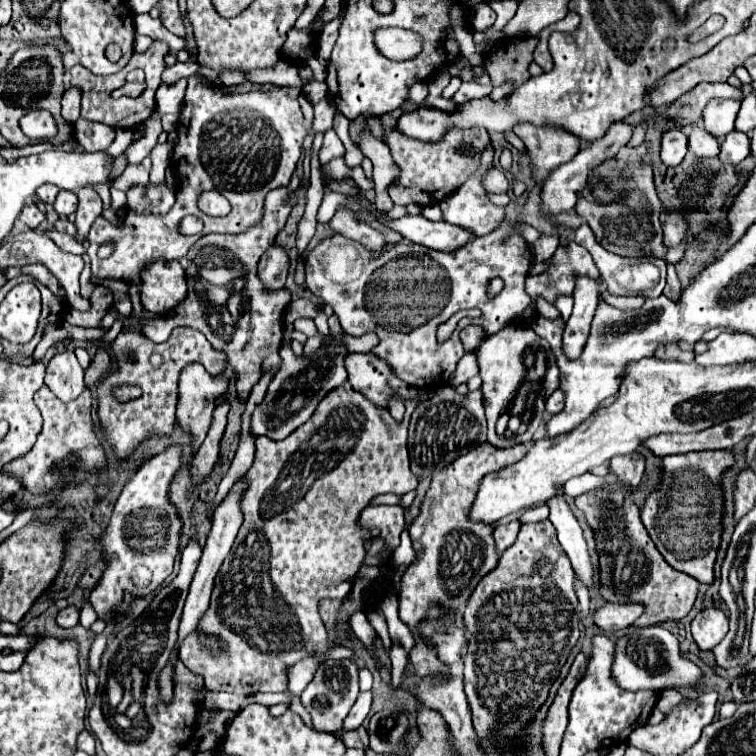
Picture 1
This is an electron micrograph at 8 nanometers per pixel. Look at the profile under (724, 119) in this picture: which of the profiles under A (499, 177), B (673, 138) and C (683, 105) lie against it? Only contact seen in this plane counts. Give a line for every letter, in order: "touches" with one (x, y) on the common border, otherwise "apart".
A: apart
B: apart
C: touches (713, 98)

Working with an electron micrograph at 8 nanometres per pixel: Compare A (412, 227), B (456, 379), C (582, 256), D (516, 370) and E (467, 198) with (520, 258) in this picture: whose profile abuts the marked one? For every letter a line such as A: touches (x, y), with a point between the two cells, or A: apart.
A: touches (436, 249)
B: touches (455, 367)
C: touches (526, 291)
D: touches (498, 331)
E: touches (490, 232)

